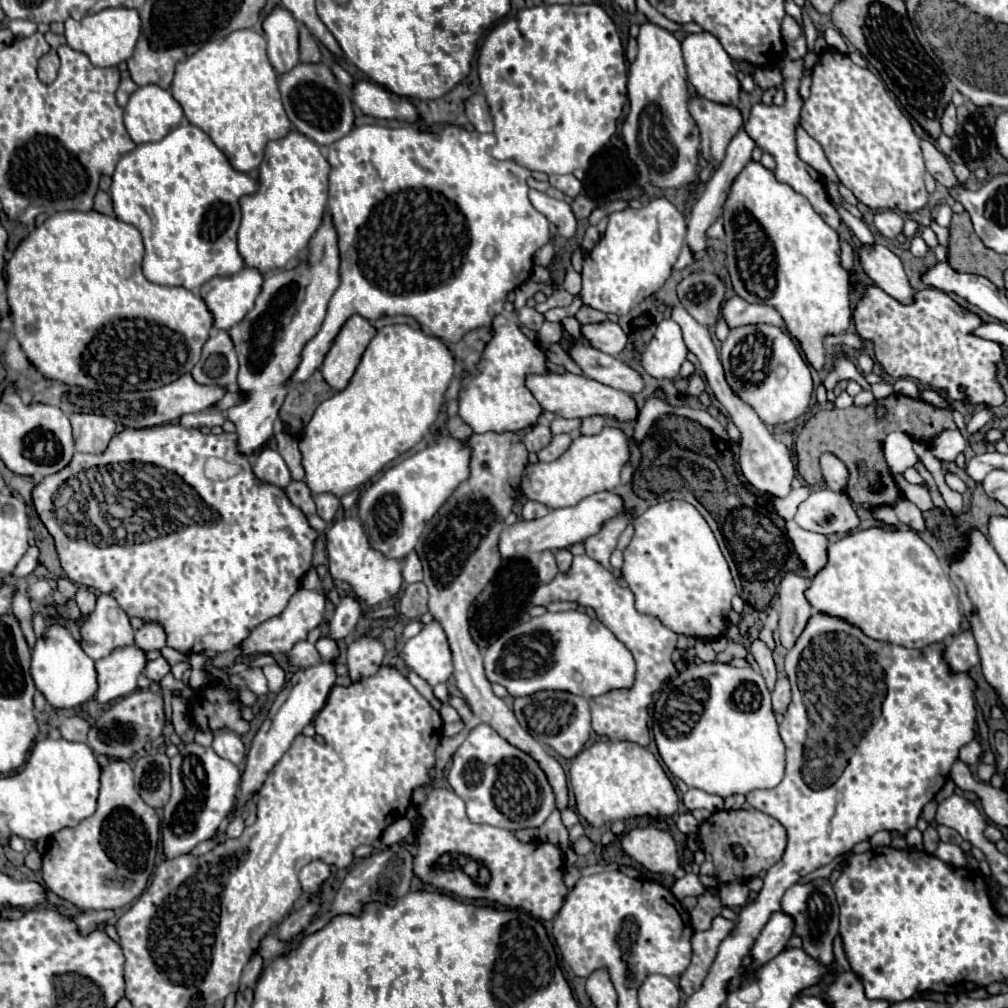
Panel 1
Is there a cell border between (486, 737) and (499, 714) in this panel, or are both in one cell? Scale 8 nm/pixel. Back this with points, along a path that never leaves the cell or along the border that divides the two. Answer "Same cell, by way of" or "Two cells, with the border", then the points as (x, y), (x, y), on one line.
Two cells, with the border (446, 774), (455, 751), (467, 739), (469, 731), (473, 727), (481, 725), (481, 723), (490, 725), (503, 739), (531, 755), (536, 761)

